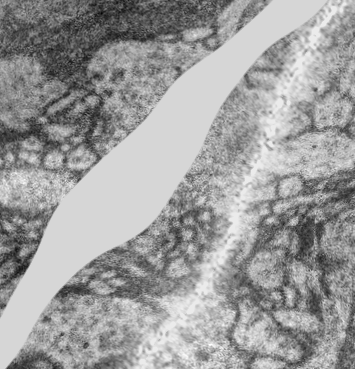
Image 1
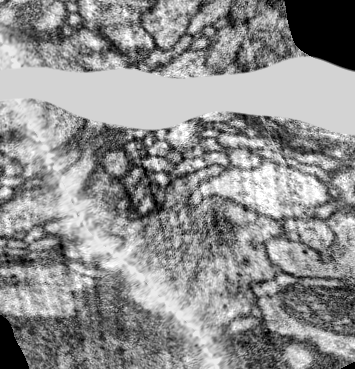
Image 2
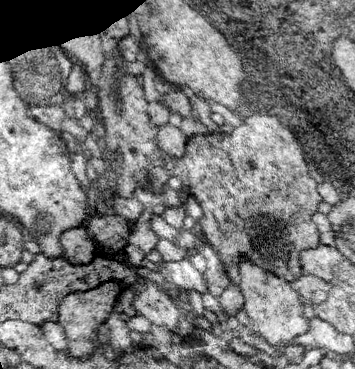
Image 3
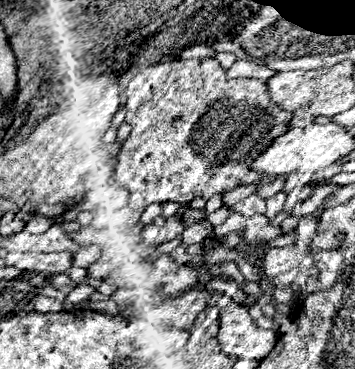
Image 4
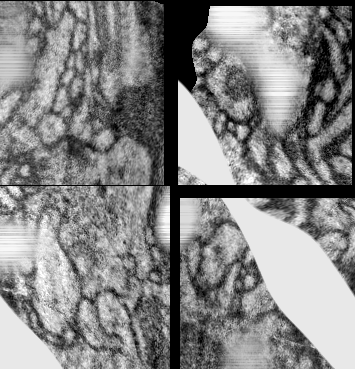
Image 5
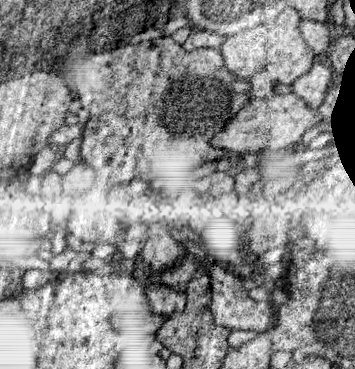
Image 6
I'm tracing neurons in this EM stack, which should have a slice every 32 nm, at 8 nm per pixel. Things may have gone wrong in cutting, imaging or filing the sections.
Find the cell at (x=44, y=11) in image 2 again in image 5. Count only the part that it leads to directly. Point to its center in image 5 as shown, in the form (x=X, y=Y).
(x=230, y=82)

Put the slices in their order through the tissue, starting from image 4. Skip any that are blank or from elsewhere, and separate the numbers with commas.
4, 6, 3, 1, 2, 5

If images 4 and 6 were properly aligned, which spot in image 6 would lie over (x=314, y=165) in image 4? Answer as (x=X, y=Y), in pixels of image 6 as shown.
(x=284, y=142)

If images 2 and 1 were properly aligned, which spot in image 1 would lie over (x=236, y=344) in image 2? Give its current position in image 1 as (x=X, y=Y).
(x=180, y=18)

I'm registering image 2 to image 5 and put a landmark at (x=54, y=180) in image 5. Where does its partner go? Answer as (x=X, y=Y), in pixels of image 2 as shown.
(x=162, y=232)

